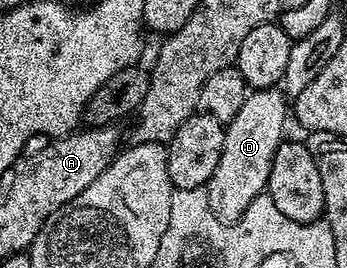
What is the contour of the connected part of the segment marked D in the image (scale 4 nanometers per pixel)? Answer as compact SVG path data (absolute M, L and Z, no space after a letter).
M278 86L263 91L252 90L245 105L237 109L237 117L225 127L225 141L221 161L213 169L213 177L205 184L209 205L216 219L222 223L235 223L245 209L253 205L258 195L264 194L269 181L269 169L280 143L284 142L283 126L289 123L289 99Z

